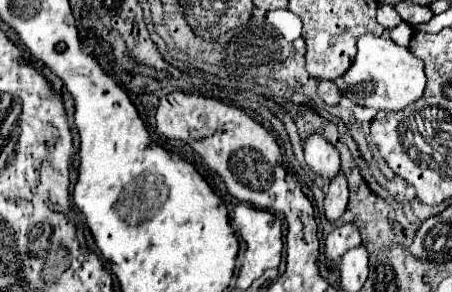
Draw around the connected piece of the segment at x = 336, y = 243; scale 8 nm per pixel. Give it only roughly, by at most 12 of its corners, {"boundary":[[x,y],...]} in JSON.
{"boundary":[[353,224],[335,228],[325,240],[325,256],[341,260],[347,248],[361,244]]}

